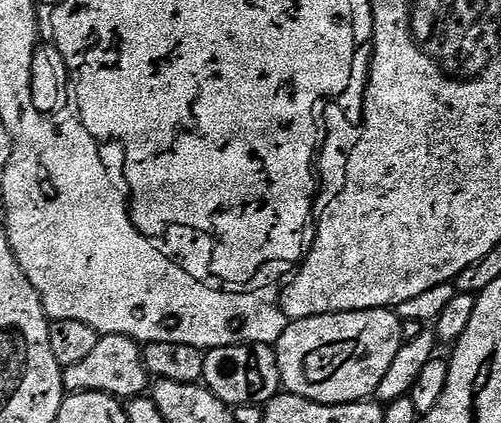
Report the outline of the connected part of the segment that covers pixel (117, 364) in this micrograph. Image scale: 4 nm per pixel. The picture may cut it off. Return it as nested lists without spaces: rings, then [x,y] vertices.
[[[100,335],[97,346],[89,353],[89,357],[85,357],[85,361],[63,368],[63,389],[72,395],[82,391],[100,391],[114,395],[120,401],[130,401],[140,398],[148,387],[149,376],[143,347],[137,340],[124,335]]]

